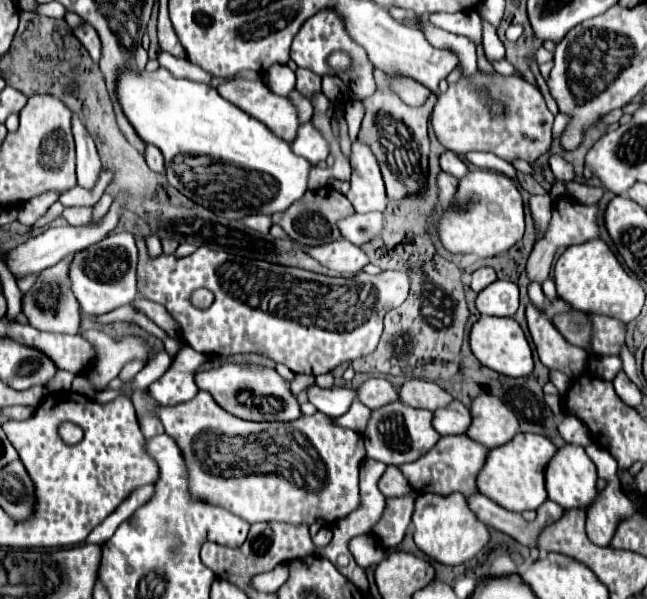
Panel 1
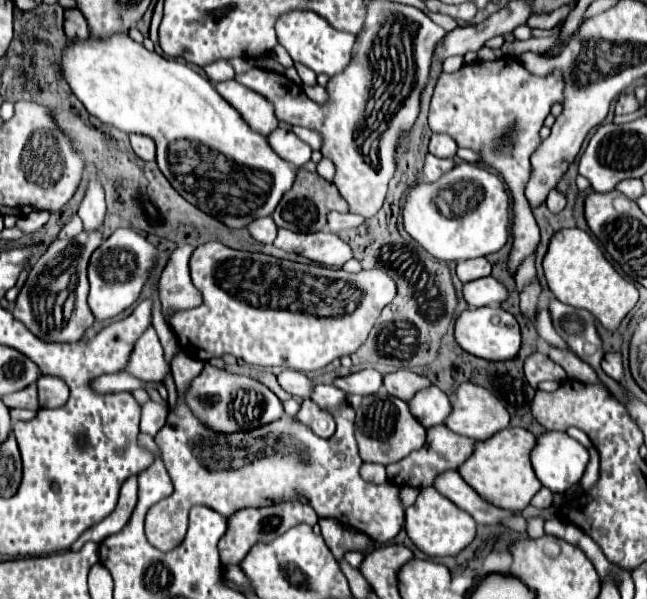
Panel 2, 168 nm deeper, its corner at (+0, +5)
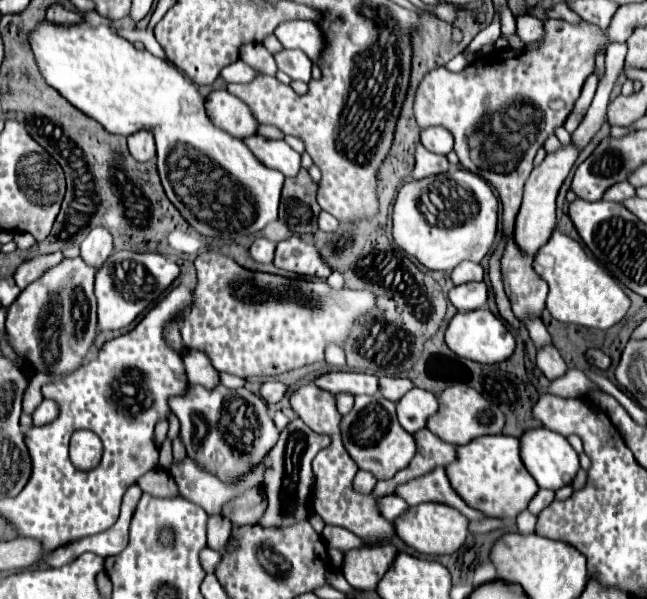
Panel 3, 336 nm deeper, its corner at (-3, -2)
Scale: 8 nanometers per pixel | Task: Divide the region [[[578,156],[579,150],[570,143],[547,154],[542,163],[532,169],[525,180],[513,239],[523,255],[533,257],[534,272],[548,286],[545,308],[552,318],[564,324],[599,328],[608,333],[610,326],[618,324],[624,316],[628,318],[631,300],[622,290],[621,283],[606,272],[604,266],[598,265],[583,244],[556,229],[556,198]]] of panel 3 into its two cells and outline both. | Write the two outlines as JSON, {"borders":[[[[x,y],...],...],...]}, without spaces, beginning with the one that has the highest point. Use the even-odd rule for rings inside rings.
{"borders":[[[[572,143],[563,145],[561,150],[547,154],[542,163],[532,169],[528,180],[525,180],[520,211],[516,215],[513,233],[514,242],[523,255],[533,257],[554,233],[557,226],[556,198],[560,186],[566,180],[578,156],[579,150],[576,150]]],[[[554,229],[548,242],[533,256],[532,268],[548,286],[545,308],[558,322],[599,328],[608,333],[610,326],[618,324],[624,316],[628,318],[631,300],[622,290],[621,283],[606,272],[604,266],[598,265],[583,244],[558,229]]]]}

